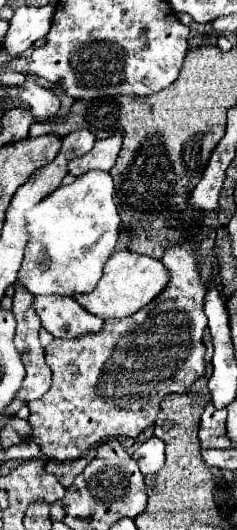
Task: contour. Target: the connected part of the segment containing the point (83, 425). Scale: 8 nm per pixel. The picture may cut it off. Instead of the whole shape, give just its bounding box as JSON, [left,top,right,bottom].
[26,238,208,462]

